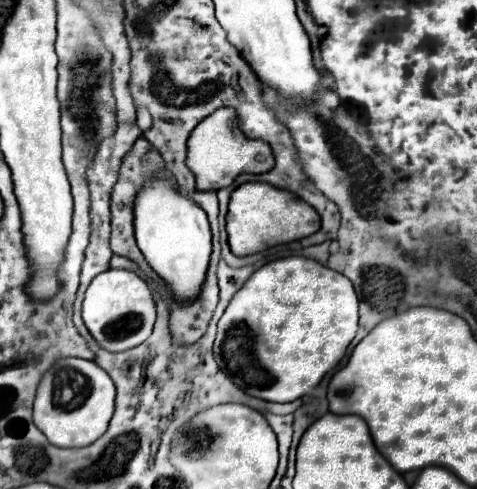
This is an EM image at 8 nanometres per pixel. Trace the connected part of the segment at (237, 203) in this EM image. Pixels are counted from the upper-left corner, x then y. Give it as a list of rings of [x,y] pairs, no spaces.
[[[246,182],[238,186],[230,196],[226,232],[228,232],[228,244],[232,252],[236,252],[236,256],[248,256],[276,244],[294,242],[318,230],[320,230],[320,216],[316,214],[316,210],[288,190],[280,190],[266,182]]]

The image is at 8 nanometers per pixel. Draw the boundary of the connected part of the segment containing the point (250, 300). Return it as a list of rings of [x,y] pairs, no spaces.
[[[290,256],[290,258],[280,258],[280,260],[274,260],[274,262],[268,262],[262,268],[258,268],[248,278],[248,282],[234,294],[234,298],[230,300],[226,312],[222,314],[222,318],[218,322],[218,334],[216,334],[216,340],[214,340],[214,358],[216,358],[218,366],[232,378],[232,382],[238,388],[242,388],[246,394],[268,400],[268,402],[292,402],[292,400],[302,398],[304,394],[312,392],[318,386],[318,382],[324,378],[324,374],[330,372],[340,362],[348,344],[356,336],[356,330],[358,330],[358,298],[356,298],[356,292],[352,288],[352,282],[344,274],[326,268],[316,260],[302,258],[302,256]]]

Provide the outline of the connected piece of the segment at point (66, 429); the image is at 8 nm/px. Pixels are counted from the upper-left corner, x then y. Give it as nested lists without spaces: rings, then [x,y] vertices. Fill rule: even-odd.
[[[62,358],[52,366],[38,386],[34,400],[34,424],[60,448],[82,448],[96,442],[108,428],[114,412],[116,388],[112,378],[96,362],[82,358]]]

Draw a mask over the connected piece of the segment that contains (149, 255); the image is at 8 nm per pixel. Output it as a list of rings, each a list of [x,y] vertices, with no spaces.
[[[152,178],[138,190],[134,202],[134,228],[136,242],[152,270],[166,280],[176,300],[194,300],[204,282],[210,252],[212,234],[206,212],[190,198],[182,196],[166,178]]]

